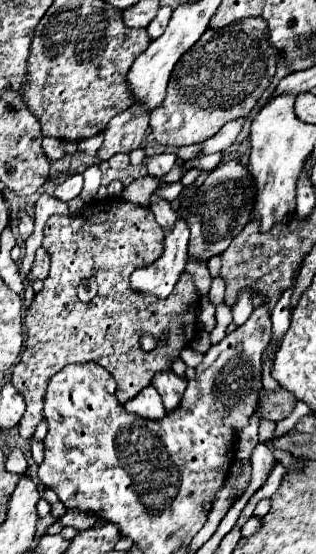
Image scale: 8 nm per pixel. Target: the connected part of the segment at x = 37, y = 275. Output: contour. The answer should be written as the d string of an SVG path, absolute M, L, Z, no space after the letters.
M39 247L37 253L35 253L35 263L33 263L33 269L29 273L29 279L35 281L35 279L45 279L49 273L49 253Z

